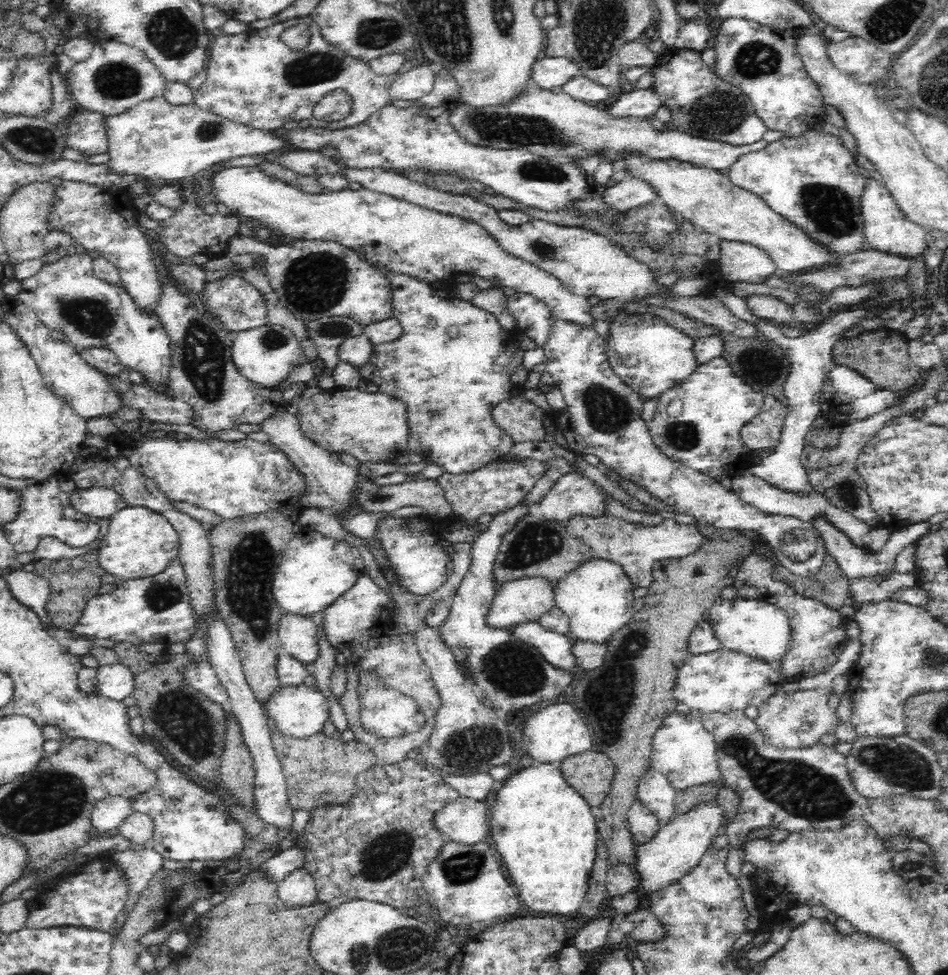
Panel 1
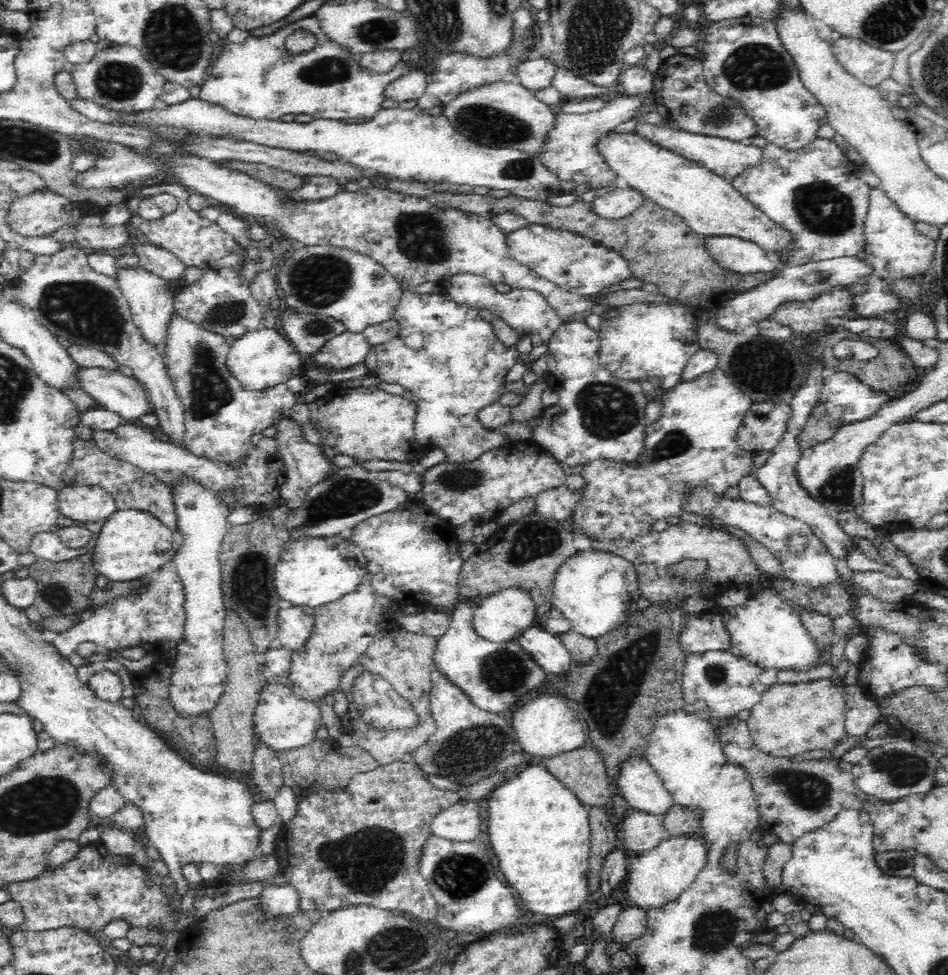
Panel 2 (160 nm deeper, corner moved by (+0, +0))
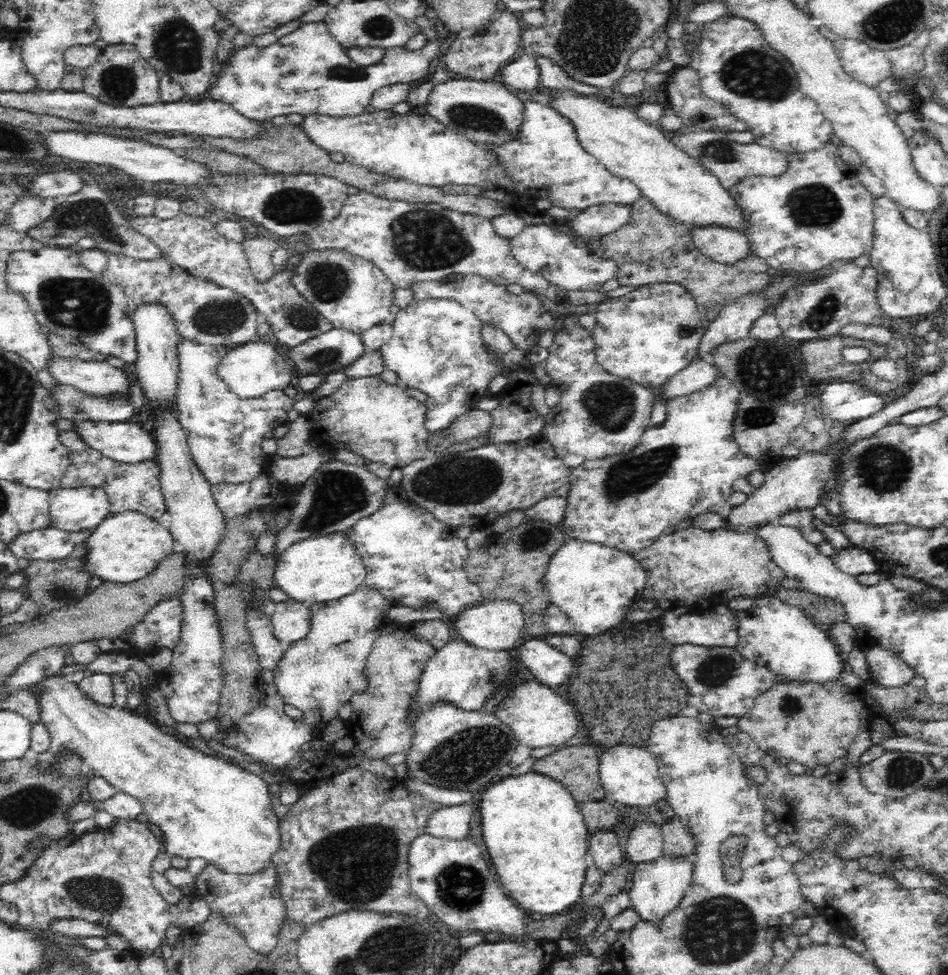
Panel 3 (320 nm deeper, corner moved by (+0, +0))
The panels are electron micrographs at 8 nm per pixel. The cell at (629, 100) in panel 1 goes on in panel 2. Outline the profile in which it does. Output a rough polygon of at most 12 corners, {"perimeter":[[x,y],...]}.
{"perimeter":[[622,94],[600,110],[560,112],[540,161],[598,197],[622,182],[598,142],[654,97]]}

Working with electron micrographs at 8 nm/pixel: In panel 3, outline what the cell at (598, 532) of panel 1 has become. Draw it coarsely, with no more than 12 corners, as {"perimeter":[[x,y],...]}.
{"perimeter":[[694,525],[631,554],[660,609],[774,593],[749,530]]}

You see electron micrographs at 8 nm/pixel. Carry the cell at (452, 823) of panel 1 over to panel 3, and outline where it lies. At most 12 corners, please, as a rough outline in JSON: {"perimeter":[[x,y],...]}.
{"perimeter":[[440,808],[428,819],[425,834],[465,840],[474,808]]}

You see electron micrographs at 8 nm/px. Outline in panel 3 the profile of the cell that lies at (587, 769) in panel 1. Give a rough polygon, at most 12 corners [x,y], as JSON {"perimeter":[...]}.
{"perimeter":[[563,746],[533,771],[560,782],[577,802],[606,800],[601,748]]}

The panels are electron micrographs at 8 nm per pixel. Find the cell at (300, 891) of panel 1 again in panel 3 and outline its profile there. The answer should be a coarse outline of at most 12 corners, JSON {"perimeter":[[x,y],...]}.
{"perimeter":[[272,861],[252,874],[214,865],[196,878],[213,912],[224,914],[262,954],[287,918]]}

